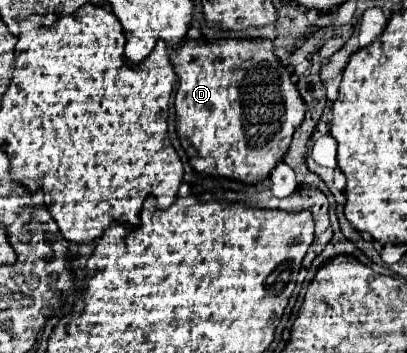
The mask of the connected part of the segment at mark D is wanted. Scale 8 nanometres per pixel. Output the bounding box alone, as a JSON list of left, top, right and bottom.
[173,38,305,184]

